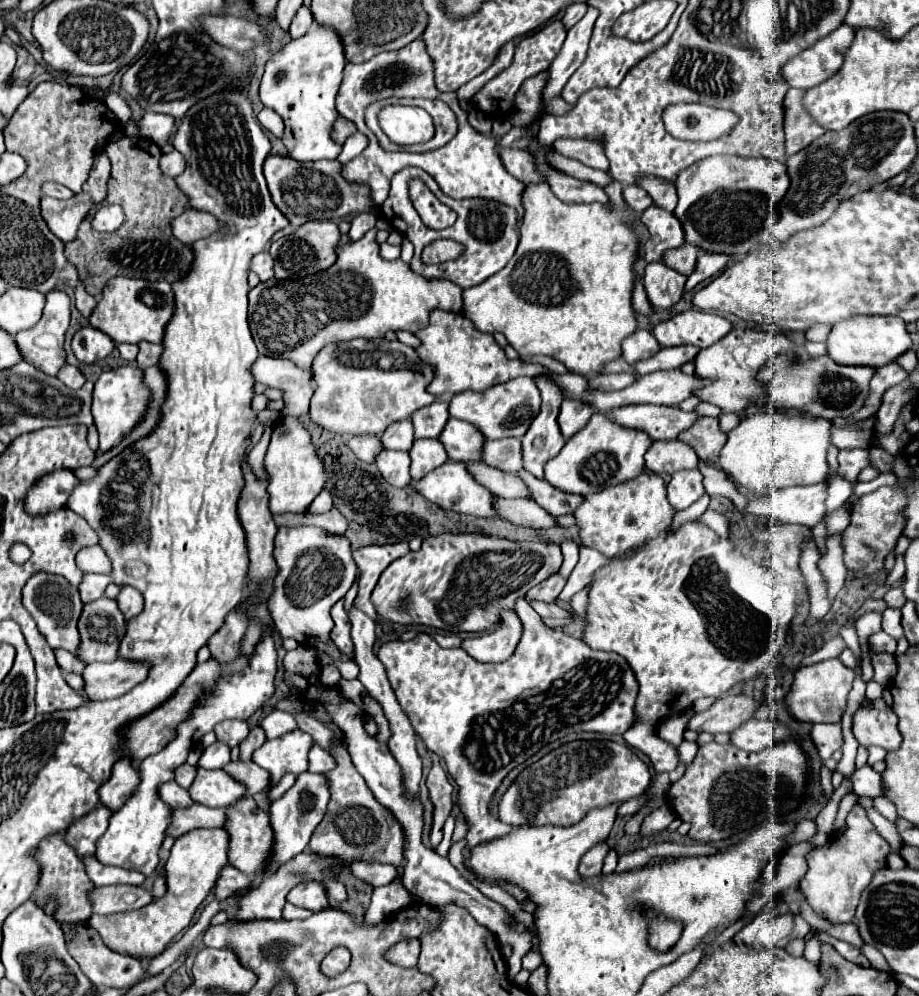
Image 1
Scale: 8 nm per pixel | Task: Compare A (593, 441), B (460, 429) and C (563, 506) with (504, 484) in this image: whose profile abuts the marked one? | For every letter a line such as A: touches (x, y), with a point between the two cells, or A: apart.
A: apart
B: touches (474, 461)
C: touches (525, 484)

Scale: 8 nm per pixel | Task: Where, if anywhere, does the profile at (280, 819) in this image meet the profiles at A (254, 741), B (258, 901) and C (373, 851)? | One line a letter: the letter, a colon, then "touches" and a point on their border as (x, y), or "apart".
A: apart
B: touches (290, 859)
C: touches (326, 809)

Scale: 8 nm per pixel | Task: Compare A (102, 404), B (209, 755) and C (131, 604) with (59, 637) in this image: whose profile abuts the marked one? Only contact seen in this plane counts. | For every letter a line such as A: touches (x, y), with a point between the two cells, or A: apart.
A: apart
B: apart
C: apart

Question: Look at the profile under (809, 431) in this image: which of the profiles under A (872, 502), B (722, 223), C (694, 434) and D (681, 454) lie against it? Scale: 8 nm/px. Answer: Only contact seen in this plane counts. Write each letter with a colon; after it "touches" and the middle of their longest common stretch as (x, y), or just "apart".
A: apart
B: apart
C: touches (722, 448)
D: apart

